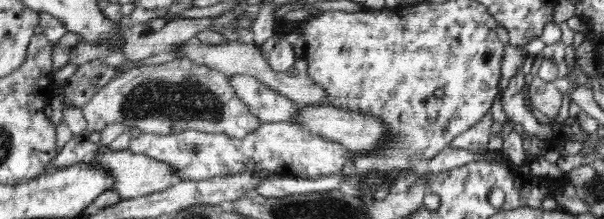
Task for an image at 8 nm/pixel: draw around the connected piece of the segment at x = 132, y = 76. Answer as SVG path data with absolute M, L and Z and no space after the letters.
M187 58L174 59L164 64L130 68L122 76L114 78L100 88L100 91L92 96L84 106L81 106L81 109L88 123L84 133L86 136L91 132L101 132L108 125L122 123L140 133L169 135L184 132L186 129L194 129L242 138L258 128L260 124L259 118L254 116L248 105L238 98L228 77L219 70L192 62Z

